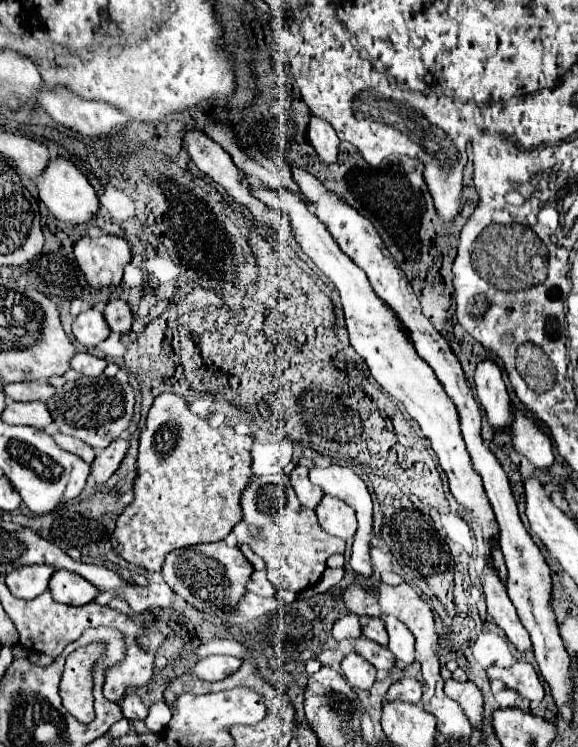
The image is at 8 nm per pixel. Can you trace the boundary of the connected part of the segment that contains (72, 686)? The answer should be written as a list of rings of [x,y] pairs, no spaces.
[[[92,642],[74,650],[66,660],[66,670],[59,684],[59,694],[67,712],[80,723],[88,724],[95,716],[92,694],[92,668],[104,656],[106,644]]]

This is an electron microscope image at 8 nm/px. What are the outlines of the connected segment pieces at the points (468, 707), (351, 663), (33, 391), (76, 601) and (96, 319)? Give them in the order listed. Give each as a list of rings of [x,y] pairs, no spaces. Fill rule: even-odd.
[[[448,678],[444,682],[444,692],[464,708],[464,712],[466,712],[468,720],[472,722],[472,726],[482,730],[484,696],[478,690],[478,686],[474,682],[470,682],[470,680],[468,682],[456,682],[456,680]]]
[[[350,652],[344,660],[342,660],[342,672],[348,680],[348,684],[352,688],[358,688],[358,690],[368,690],[374,680],[376,680],[376,670],[370,662],[366,662],[360,654],[356,652]]]
[[[40,380],[40,382],[18,382],[18,384],[6,384],[4,394],[12,400],[22,400],[22,402],[30,402],[30,400],[46,402],[54,394],[54,388],[50,384],[46,384],[44,380]]]
[[[56,570],[52,574],[50,590],[58,602],[70,604],[70,606],[84,606],[96,600],[96,596],[100,594],[98,586],[68,570]]]
[[[90,308],[74,320],[72,334],[82,346],[90,348],[90,346],[98,346],[102,340],[106,340],[110,334],[110,328],[104,320],[104,314],[96,308]]]

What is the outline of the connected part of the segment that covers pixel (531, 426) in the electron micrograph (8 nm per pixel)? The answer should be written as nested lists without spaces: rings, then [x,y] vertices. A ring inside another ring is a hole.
[[[514,410],[514,422],[510,426],[514,448],[524,454],[536,470],[550,470],[554,464],[552,440],[522,412]]]

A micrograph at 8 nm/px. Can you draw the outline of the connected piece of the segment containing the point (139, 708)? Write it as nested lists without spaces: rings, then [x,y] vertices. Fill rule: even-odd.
[[[130,692],[130,694],[124,696],[120,708],[122,708],[122,716],[124,716],[126,720],[130,720],[130,722],[134,722],[134,720],[144,720],[144,718],[148,716],[148,708],[146,708],[144,702],[140,700],[140,696],[134,694],[134,692]]]

